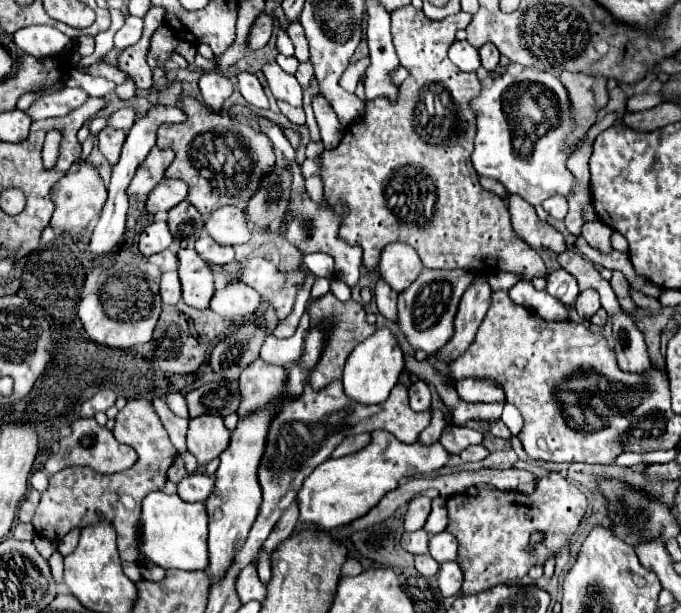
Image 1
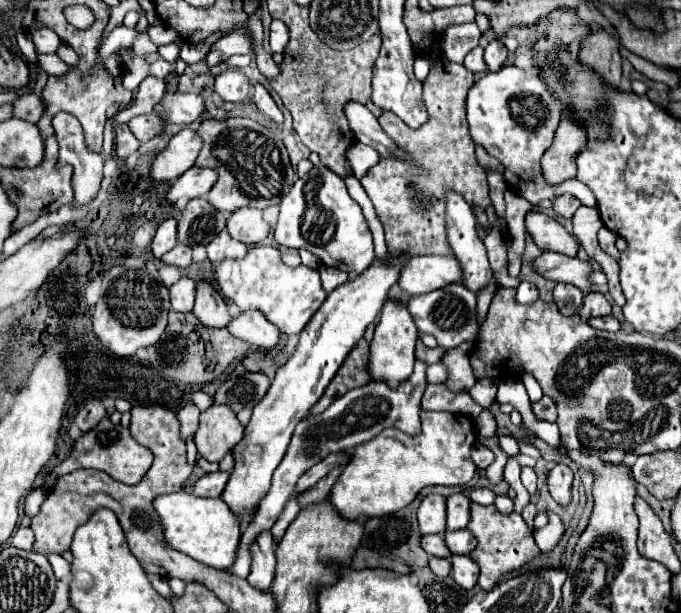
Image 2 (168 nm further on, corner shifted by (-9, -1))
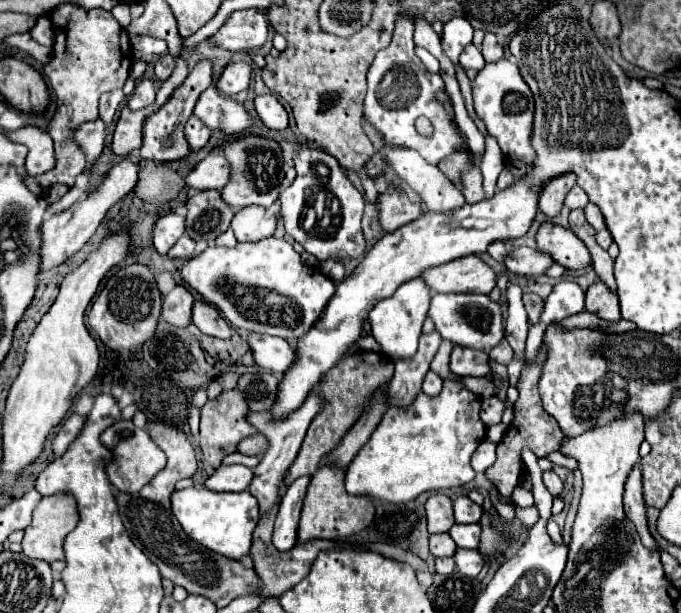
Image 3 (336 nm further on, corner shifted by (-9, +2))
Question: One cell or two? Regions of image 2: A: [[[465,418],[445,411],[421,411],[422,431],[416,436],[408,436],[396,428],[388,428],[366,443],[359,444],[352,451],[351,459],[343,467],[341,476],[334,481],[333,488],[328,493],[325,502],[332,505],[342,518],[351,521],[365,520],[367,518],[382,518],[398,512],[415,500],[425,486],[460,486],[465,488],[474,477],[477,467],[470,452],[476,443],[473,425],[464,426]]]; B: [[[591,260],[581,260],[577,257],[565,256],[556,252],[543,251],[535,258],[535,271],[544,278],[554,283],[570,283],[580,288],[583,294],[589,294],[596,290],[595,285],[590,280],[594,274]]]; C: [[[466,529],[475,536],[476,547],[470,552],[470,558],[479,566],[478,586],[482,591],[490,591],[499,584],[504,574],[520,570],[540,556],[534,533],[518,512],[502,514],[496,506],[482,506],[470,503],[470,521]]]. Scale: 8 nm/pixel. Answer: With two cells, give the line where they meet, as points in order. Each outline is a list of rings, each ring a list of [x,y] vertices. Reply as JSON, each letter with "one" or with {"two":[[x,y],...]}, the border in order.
{"A":"one","B":"one","C":"one"}

